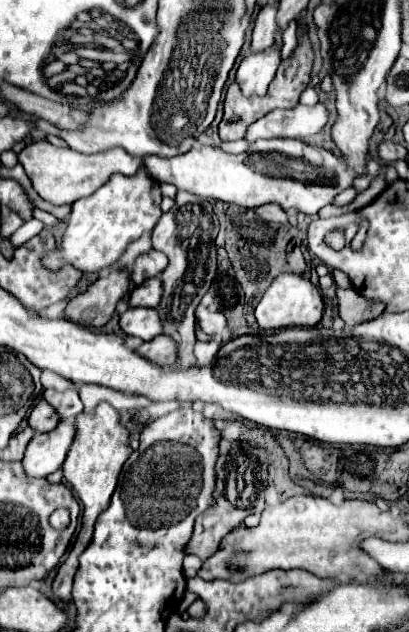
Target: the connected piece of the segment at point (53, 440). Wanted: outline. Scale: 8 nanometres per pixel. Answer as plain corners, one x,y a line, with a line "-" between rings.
61,421
49,433
35,433
23,457
25,471
33,477
47,477
49,473
57,471
65,461
73,437
75,437
73,421

